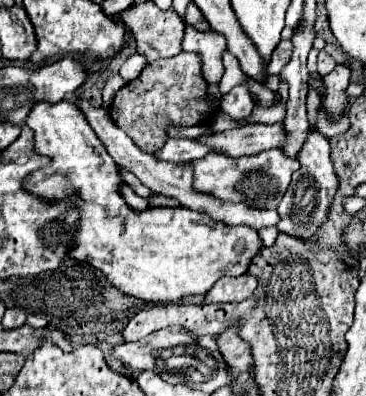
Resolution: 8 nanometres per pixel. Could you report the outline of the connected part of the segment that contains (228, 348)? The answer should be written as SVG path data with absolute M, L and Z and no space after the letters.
M227 329L225 333L217 335L217 343L221 347L221 353L231 369L233 375L241 371L253 369L253 357L251 357L251 347L247 341L243 341L235 329Z

